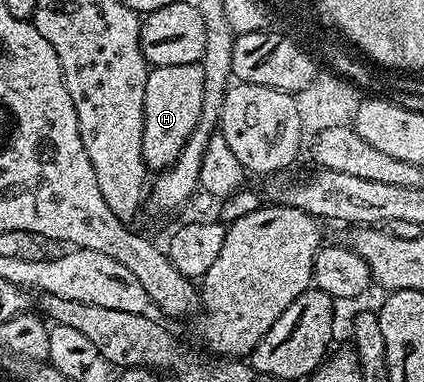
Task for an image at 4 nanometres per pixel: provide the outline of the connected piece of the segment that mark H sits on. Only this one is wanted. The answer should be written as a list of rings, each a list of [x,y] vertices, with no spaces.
[[[200,64],[195,65],[162,65],[150,68],[147,79],[147,91],[143,99],[143,159],[150,170],[170,169],[179,159],[179,153],[187,143],[191,131],[199,123],[199,115],[203,107],[203,71]]]

